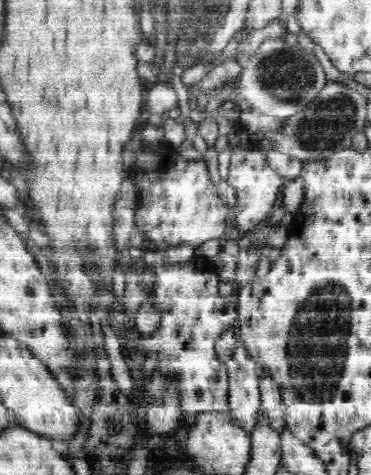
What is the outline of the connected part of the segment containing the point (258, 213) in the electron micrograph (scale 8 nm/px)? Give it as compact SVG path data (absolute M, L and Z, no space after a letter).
M236 148L232 154L232 160L230 160L227 181L236 189L236 195L238 195L238 202L235 206L235 226L241 233L245 233L256 230L268 222L270 219L268 214L271 214L272 208L279 204L280 188L283 188L286 179L277 169L269 165L268 153L264 158L262 150L240 152L240 148Z

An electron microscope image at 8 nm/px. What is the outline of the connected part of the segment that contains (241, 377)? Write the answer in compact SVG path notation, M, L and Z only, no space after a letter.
M238 344L232 360L225 362L229 376L229 414L235 422L252 434L261 412L259 389L261 368L248 356L242 344Z

